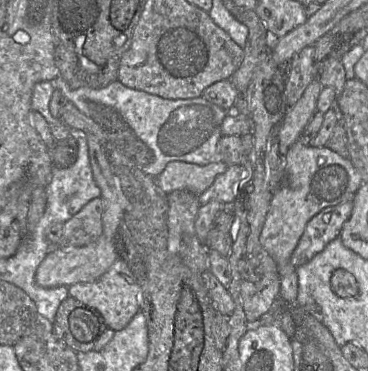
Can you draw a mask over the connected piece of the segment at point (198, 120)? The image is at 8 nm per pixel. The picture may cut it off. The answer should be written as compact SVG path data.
M58 76L52 81L42 81L34 85L31 109L39 112L49 125L64 124L54 117L49 109L55 89L59 89L64 98L74 104L86 116L92 116L93 110L101 108L115 109L129 125L135 135L152 151L152 161L143 168L143 172L157 177L170 162L180 161L197 165L207 165L222 161L218 151L218 142L222 137L221 125L227 111L207 101L202 96L192 99L164 99L144 91L131 89L116 80L100 89L82 87L71 89L66 81Z

